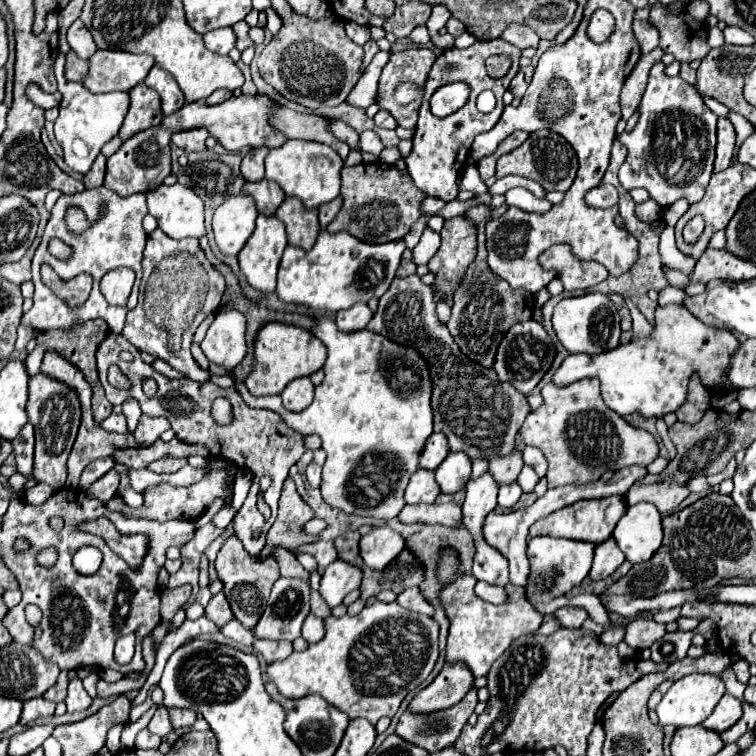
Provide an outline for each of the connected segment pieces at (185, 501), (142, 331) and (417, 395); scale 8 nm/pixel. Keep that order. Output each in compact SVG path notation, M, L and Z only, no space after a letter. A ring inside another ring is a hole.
M211 458L211 468L209 468L209 474L197 482L197 484L191 484L191 486L185 486L185 488L175 488L171 484L161 484L157 488L149 488L143 492L145 496L145 502L141 508L133 510L133 508L127 508L119 498L113 502L113 510L121 510L129 516L135 516L135 518L149 518L149 520L157 520L157 522L167 522L167 520L197 520L203 512L207 512L211 508L211 504L221 498L225 504L229 504L231 496L229 492L225 492L225 480L229 480L229 474L227 474L227 468L229 462L227 460L221 460L221 458Z
M159 228L149 234L143 264L145 276L139 304L129 312L121 334L141 352L165 360L179 372L185 372L191 380L209 380L209 374L193 360L189 346L197 326L205 316L213 314L221 302L225 292L223 276L205 258L197 240L173 240Z
M325 316L315 318L317 324L313 328L313 334L327 346L327 362L323 366L325 380L315 388L315 400L309 408L301 412L289 412L285 410L280 395L253 396L241 382L237 384L237 392L251 408L269 408L283 416L283 420L293 426L301 434L319 434L323 440L323 450L327 452L327 462L323 464L323 476L321 476L321 496L323 500L339 508L345 514L355 516L369 516L369 518L395 518L401 508L405 506L403 492L409 484L409 478L419 468L419 452L423 450L427 438L433 434L433 410L431 410L432 383L428 371L428 365L424 357L417 350L399 346L395 342L389 342L385 336L375 334L371 330L361 332L341 332L333 320ZM395 356L404 356L413 367L423 369L423 378L419 376L419 386L411 394L403 394L400 390L389 384L387 380L388 363Z

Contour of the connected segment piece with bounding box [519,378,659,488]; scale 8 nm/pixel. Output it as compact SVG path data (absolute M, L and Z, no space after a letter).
M585 378L565 388L549 382L543 386L541 396L545 400L543 406L529 412L519 436L527 446L539 448L545 454L549 462L549 488L595 482L607 470L615 472L631 464L647 466L657 458L659 446L655 438L609 410L601 400L597 380Z

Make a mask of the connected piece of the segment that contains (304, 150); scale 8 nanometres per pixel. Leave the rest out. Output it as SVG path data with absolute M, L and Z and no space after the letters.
M289 140L283 146L273 148L265 158L265 178L277 182L285 196L299 198L305 208L319 208L321 204L331 202L339 196L341 168L343 160L333 148L305 140Z

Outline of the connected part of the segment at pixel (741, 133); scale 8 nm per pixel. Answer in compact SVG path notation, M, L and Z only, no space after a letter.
M734 111L729 112L728 118L733 124L736 132L736 145L733 152L733 160L735 160L741 144L755 131L755 128L748 120Z

